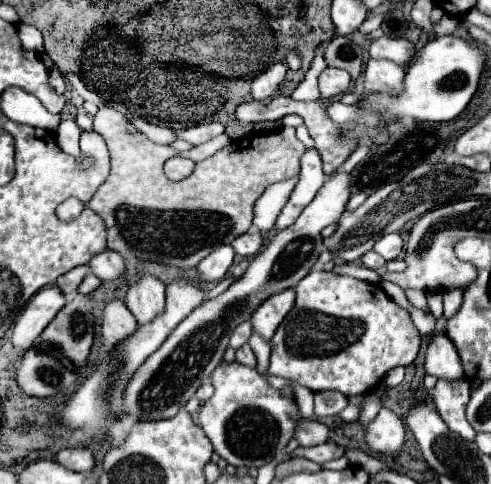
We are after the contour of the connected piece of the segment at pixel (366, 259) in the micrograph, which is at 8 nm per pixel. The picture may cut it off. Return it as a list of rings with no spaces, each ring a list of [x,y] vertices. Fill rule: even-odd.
[[[367,251],[367,253],[361,257],[361,261],[363,261],[363,265],[365,265],[367,269],[381,269],[381,267],[385,265],[383,257],[379,257],[379,253],[375,253],[375,251]]]

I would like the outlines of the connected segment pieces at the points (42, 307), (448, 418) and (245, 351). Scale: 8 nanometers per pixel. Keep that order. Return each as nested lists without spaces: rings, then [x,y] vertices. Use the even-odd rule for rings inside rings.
[[[43,287],[37,291],[25,309],[19,314],[13,327],[13,345],[27,351],[41,331],[53,321],[53,317],[63,309],[65,297],[59,287]]]
[[[461,377],[461,379],[439,379],[437,385],[433,387],[431,395],[435,401],[435,407],[439,411],[439,415],[443,417],[443,421],[447,423],[447,427],[455,433],[459,433],[463,439],[473,441],[475,439],[475,431],[471,429],[467,417],[465,417],[465,407],[469,403],[469,379]]]
[[[249,345],[239,347],[239,349],[235,351],[235,357],[237,357],[239,363],[243,363],[243,365],[247,365],[247,367],[255,367],[255,365],[257,365],[257,357],[255,357],[255,353],[251,351]]]

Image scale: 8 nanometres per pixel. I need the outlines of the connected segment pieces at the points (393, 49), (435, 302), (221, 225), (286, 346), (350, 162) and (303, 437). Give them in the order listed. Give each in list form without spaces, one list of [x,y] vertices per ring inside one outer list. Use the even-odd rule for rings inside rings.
[[[381,37],[371,43],[369,55],[373,59],[389,59],[405,69],[415,57],[415,45],[405,37],[395,37],[395,39]]]
[[[427,291],[427,301],[429,301],[429,309],[435,315],[435,319],[439,319],[443,315],[443,293],[441,291]]]
[[[109,107],[97,111],[93,129],[105,139],[111,153],[111,175],[89,201],[89,207],[107,225],[107,247],[125,259],[157,261],[183,271],[197,267],[219,245],[231,243],[235,237],[247,233],[253,223],[253,205],[263,189],[293,177],[299,171],[301,153],[305,153],[305,145],[295,137],[293,127],[251,133],[237,141],[231,141],[223,133],[188,150],[187,157],[199,163],[195,163],[187,179],[171,181],[163,173],[163,163],[169,157],[182,156],[182,152],[149,141],[119,111]],[[127,205],[151,213],[127,213]]]
[[[313,269],[295,291],[295,307],[271,339],[269,375],[293,379],[311,391],[331,389],[349,397],[377,389],[389,369],[415,361],[419,331],[409,311],[399,307],[381,285]]]
[[[359,145],[359,148],[355,149],[355,151],[346,159],[346,161],[339,167],[335,173],[331,174],[332,176],[337,174],[339,171],[345,171],[347,173],[352,172],[352,170],[359,164],[365,157],[367,157],[370,147]]]
[[[299,419],[297,431],[295,431],[295,439],[299,441],[299,445],[303,447],[311,447],[311,445],[321,445],[329,441],[329,427],[317,421],[305,421]]]

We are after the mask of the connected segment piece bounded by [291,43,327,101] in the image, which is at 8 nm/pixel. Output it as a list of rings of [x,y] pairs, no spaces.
[[[323,43],[319,49],[317,49],[317,53],[315,53],[315,59],[313,59],[313,65],[309,67],[309,71],[305,73],[305,79],[297,85],[297,89],[293,91],[293,99],[295,101],[315,101],[315,99],[319,99],[321,95],[319,95],[319,87],[317,87],[317,77],[319,77],[319,73],[327,67],[327,63],[325,63],[325,59],[323,59],[323,49],[325,49],[325,45],[327,43]]]

